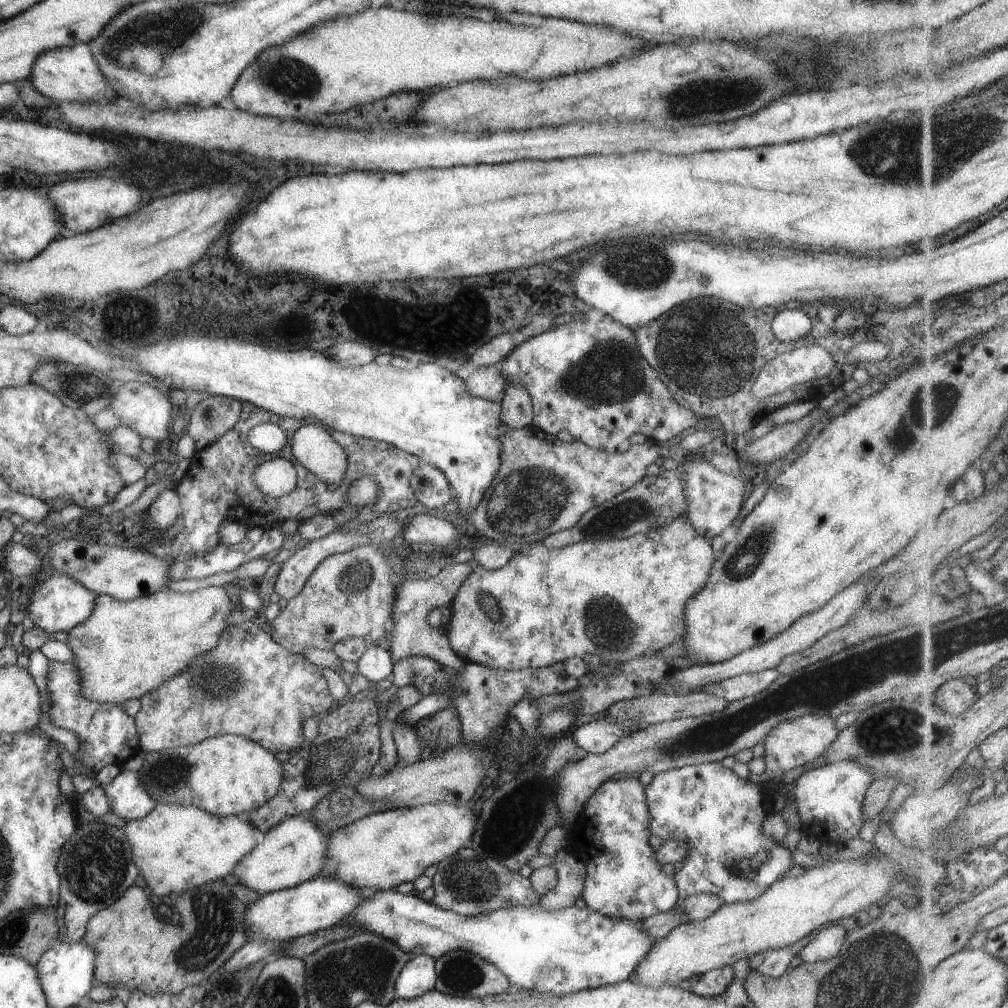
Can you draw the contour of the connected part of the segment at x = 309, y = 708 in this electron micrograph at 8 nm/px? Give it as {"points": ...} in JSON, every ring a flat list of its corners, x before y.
{"points":[[243,621,237,626,223,628,213,650,193,658,183,672,177,672,177,676,169,678,161,686,145,692,139,701,140,709,133,720,139,736,139,750,143,753,197,744,204,738,229,733,257,742,271,754,291,754,306,744,302,731,303,720,318,718,335,704,327,691,321,668,302,655,281,648,254,621]]}

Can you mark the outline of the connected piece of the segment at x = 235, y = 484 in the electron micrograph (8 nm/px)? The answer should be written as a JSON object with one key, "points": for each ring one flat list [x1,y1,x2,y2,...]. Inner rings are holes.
{"points":[[242,402,239,418,233,428,230,428,229,432,225,432,221,438,217,438,213,444,205,446,203,450,194,451,185,475,180,478,173,489,174,493,179,496,180,510,184,520,179,534,163,544,149,542,143,548,156,557,175,561,186,556,211,552,218,544,217,530,227,520,237,520,246,527,261,526,265,530,275,524,281,525,287,518,291,518,291,520,295,518,297,522,302,523,317,514,341,510,343,504,347,504,345,494,303,494,301,496,299,492,303,492,303,478,296,478,293,490,279,498,273,499,271,496,265,496,261,490,255,488,251,474,257,468,258,463,262,461,263,452,255,450,249,444,248,432,258,423,279,423,282,420,283,418,278,418,277,415,261,410,253,404],[295,496,299,496,297,500,303,502,303,506,293,502]]}

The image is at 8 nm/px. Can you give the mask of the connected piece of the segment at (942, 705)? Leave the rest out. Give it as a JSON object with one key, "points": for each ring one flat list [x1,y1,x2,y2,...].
{"points":[[953,679,945,683,929,702,945,714,963,716,978,701,974,683,966,679]]}

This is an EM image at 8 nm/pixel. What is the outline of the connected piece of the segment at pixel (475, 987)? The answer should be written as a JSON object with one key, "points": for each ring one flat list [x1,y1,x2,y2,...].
{"points":[[451,950,451,952,445,952,443,956,434,959,434,971,437,976,434,989,452,997,475,999,483,998,483,996,497,996,505,994,505,992,520,992,522,990,522,988,509,984,509,980,492,964,485,962,483,958,476,954,463,952,463,950]]}

